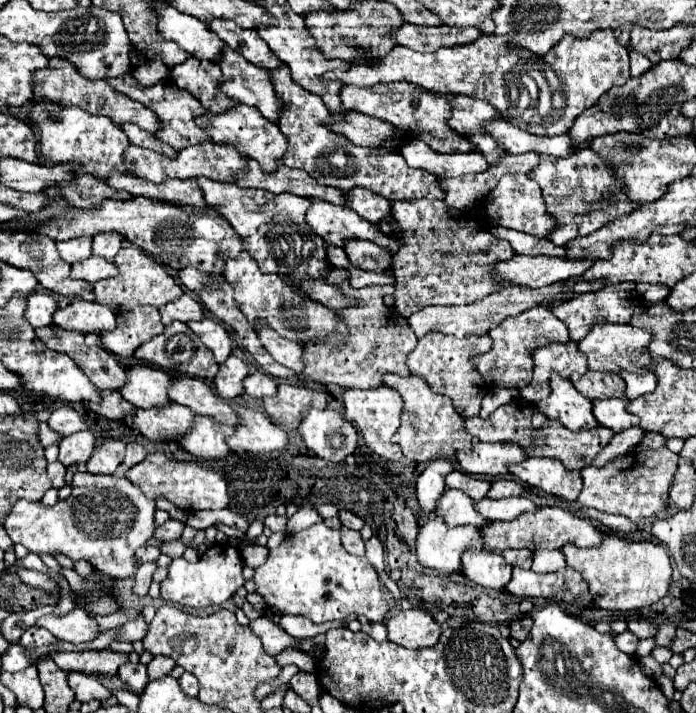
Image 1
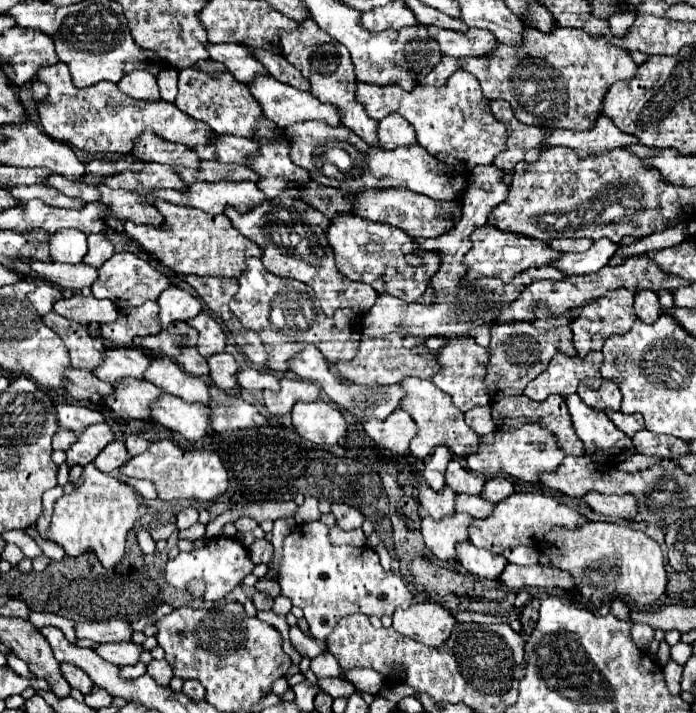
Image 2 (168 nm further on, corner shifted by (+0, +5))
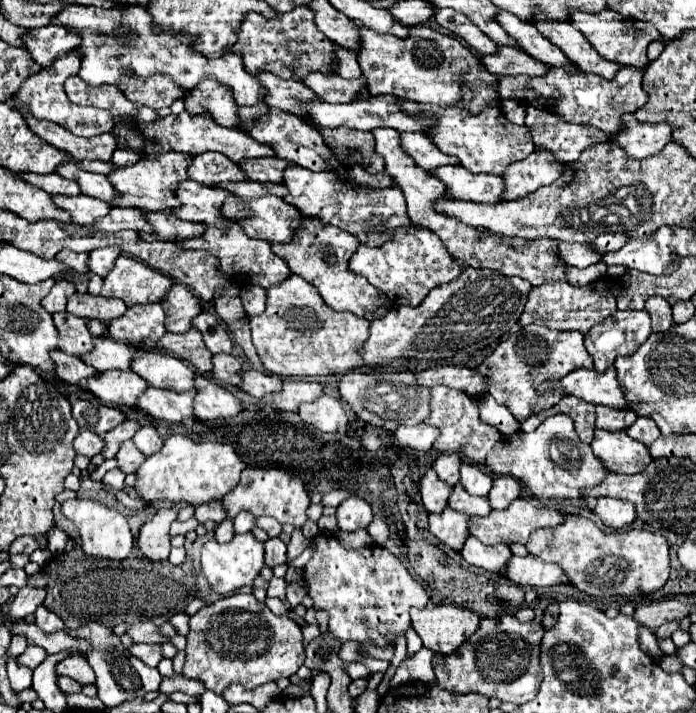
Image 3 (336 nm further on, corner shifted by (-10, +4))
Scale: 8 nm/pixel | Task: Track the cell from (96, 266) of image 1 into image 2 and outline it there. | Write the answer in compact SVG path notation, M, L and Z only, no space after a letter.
M32 262L34 280L50 282L60 288L70 290L82 290L84 286L92 286L92 282L98 278L96 268L86 264L56 264L56 262Z

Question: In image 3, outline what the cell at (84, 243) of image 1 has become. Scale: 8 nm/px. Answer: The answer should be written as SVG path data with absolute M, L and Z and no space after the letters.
M60 251L56 255L58 261L66 263L70 269L78 271L78 273L88 273L88 253L74 253L74 251Z

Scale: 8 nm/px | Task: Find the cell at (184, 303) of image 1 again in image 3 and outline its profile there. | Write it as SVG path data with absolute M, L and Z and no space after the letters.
M182 283L172 285L162 307L166 311L166 329L170 333L188 331L192 327L192 319L202 313L200 301Z

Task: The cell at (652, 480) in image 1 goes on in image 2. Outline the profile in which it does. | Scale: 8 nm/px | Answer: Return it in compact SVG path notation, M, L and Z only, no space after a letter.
M588 492L584 496L584 502L598 514L630 520L636 516L636 498L632 494L626 496L604 496L598 492Z

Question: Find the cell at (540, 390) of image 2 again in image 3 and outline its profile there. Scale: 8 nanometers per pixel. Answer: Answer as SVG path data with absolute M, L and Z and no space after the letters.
M608 367L604 373L598 373L594 369L576 369L568 375L564 375L558 381L544 381L536 387L538 393L550 393L550 391L562 391L564 395L580 397L588 403L600 403L608 407L628 407L622 389L616 381L616 369Z

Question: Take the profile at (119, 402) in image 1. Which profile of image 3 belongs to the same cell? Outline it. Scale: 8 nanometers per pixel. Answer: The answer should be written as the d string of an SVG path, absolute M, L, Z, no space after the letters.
M56 351L52 355L52 359L56 363L56 375L70 385L78 385L78 387L86 389L88 379L98 375L98 371L94 371L94 367L88 367L82 359L78 359L74 355L66 355L64 351Z

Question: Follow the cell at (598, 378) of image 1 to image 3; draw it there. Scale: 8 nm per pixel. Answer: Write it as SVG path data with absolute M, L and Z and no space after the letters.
M596 405L596 427L608 429L608 431L618 431L630 427L634 423L636 413L632 409L614 409L606 405Z

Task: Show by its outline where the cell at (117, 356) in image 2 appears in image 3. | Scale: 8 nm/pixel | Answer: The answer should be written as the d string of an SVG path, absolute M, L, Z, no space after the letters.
M96 337L94 339L94 355L86 357L86 363L94 367L98 373L120 369L130 371L134 359L134 349L126 343L118 343L110 337Z

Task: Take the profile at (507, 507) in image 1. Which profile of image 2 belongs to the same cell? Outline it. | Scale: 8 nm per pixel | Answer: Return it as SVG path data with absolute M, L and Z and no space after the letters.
M458 494L456 496L456 512L466 512L472 518L486 518L492 514L494 504L486 502L480 496L472 496L472 494Z

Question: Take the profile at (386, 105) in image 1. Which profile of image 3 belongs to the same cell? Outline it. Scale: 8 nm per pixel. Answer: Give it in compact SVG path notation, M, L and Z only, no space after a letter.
M462 85L462 99L456 105L450 105L450 107L424 105L424 103L416 103L416 101L410 101L410 99L400 99L398 103L400 103L400 109L406 115L412 115L412 117L426 115L432 121L432 125L426 129L426 135L430 137L430 141L442 153L456 157L462 167L466 167L472 173L502 175L506 165L526 159L534 151L534 143L532 143L526 127L510 123L502 115L500 107L494 105L494 103L488 103L476 115L470 113L468 105L470 105L472 99L474 99L474 91L468 85Z

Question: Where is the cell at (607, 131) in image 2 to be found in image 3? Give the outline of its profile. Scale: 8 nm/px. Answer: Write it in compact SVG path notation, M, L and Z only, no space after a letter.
M628 113L622 129L618 129L614 135L608 135L608 141L618 143L632 159L644 159L662 151L662 147L670 141L670 133L670 125L644 125Z

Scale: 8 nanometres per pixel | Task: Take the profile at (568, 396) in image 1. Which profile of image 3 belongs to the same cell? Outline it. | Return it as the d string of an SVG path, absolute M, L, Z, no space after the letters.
M596 427L594 441L590 443L590 447L606 469L626 475L642 471L642 467L646 467L646 463L652 461L648 447L638 443L636 439L630 439L624 431L612 433Z

